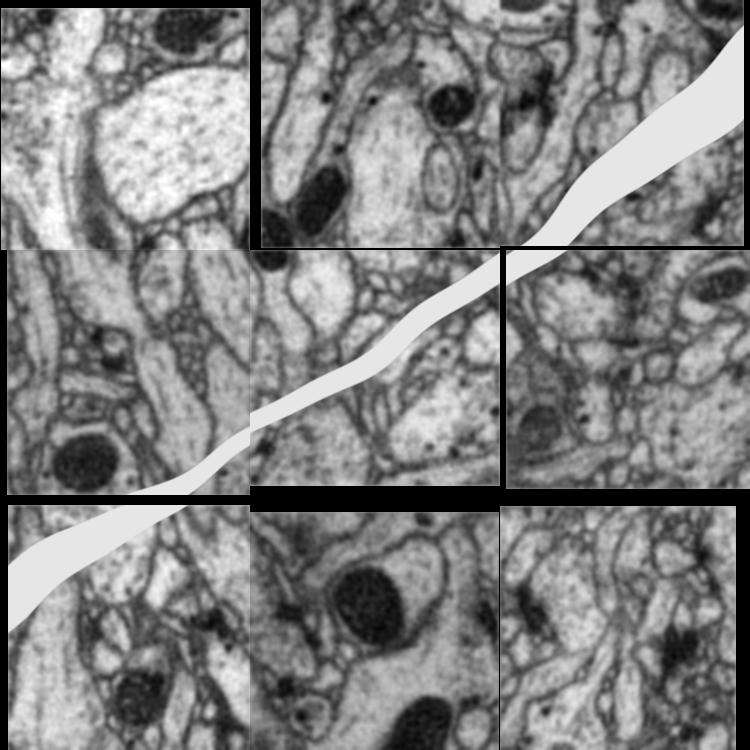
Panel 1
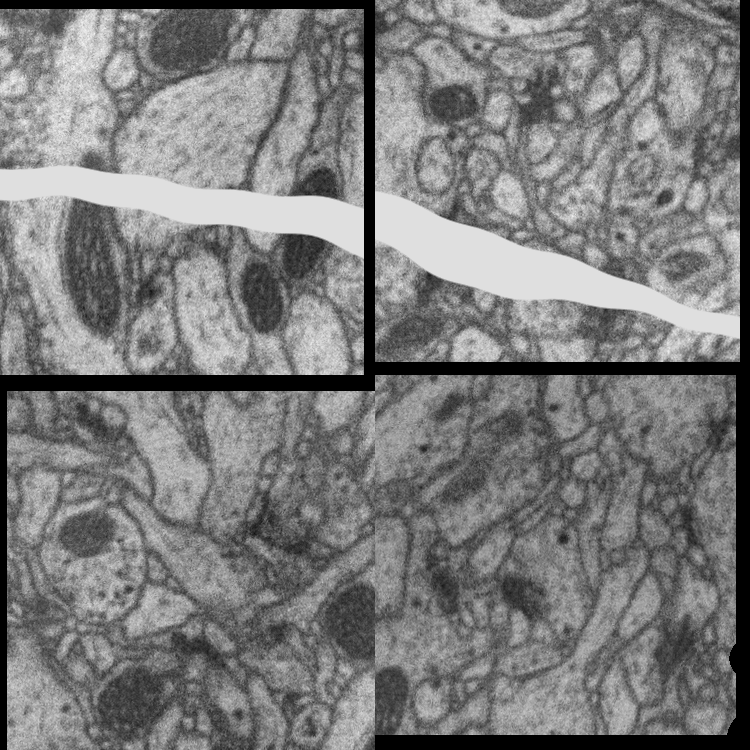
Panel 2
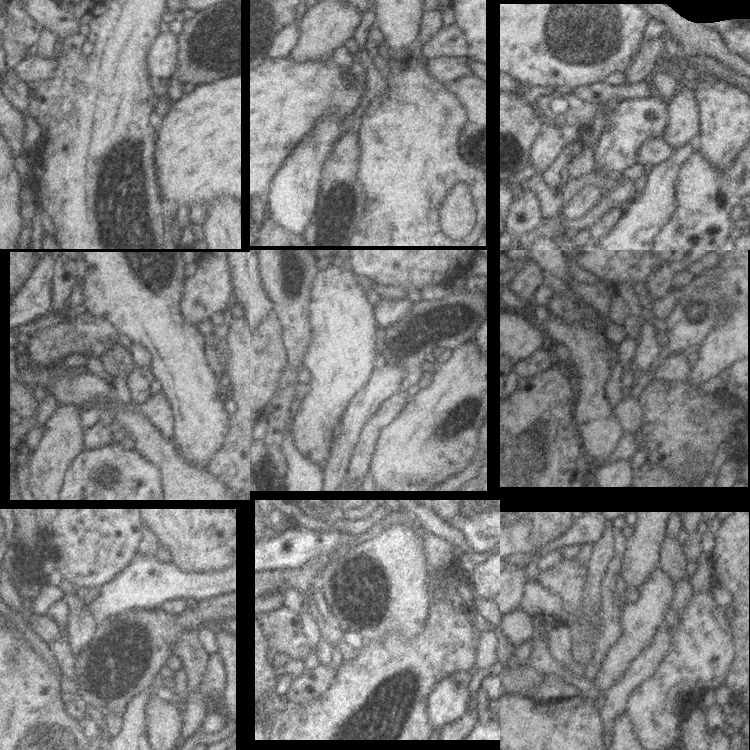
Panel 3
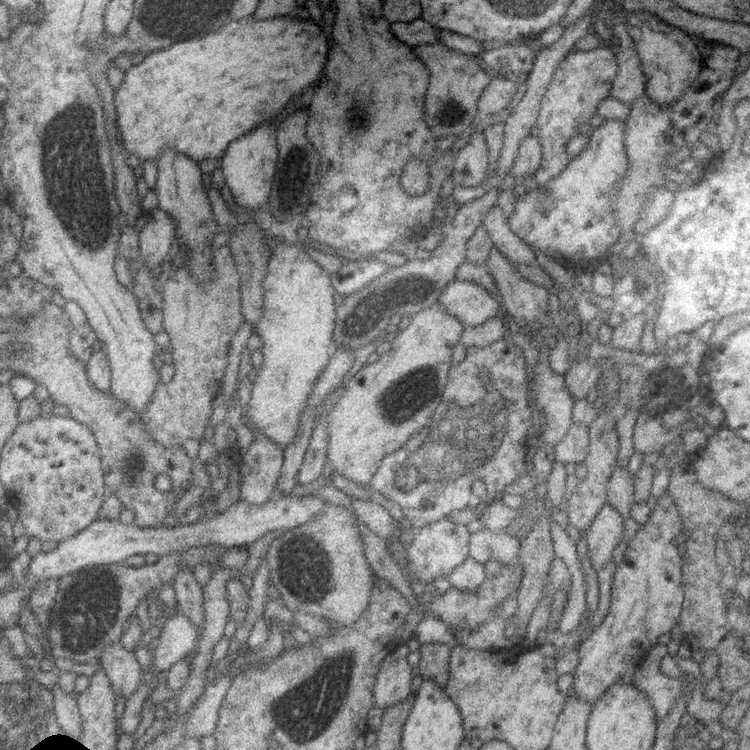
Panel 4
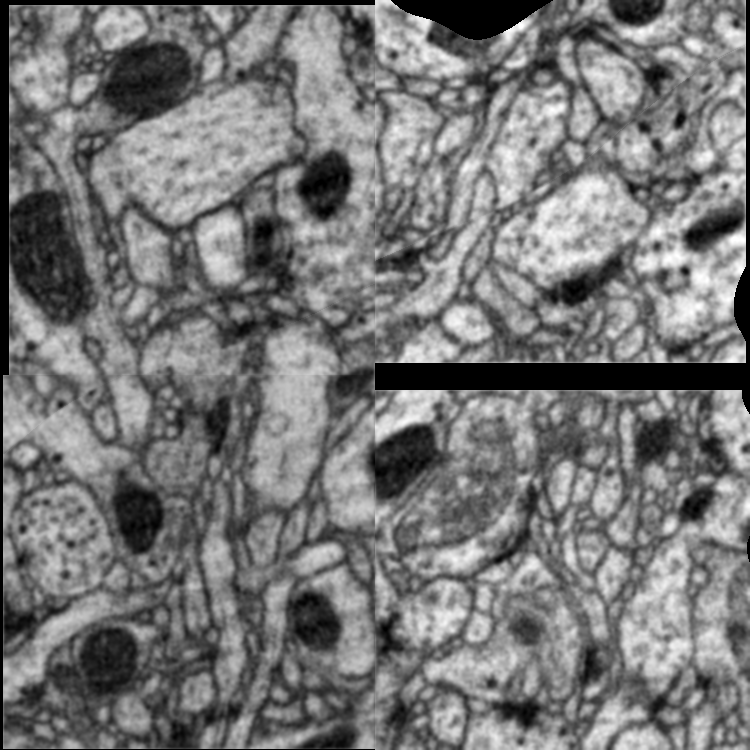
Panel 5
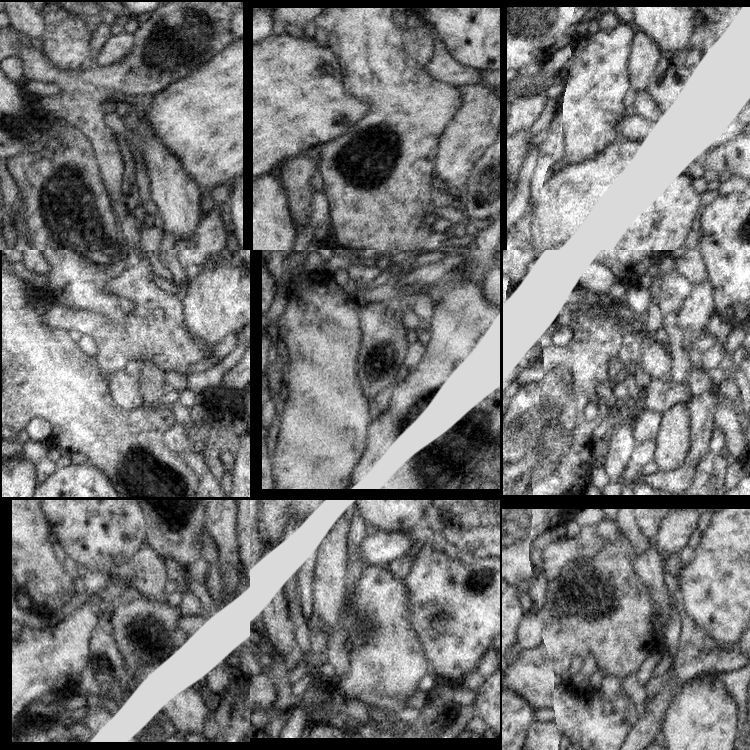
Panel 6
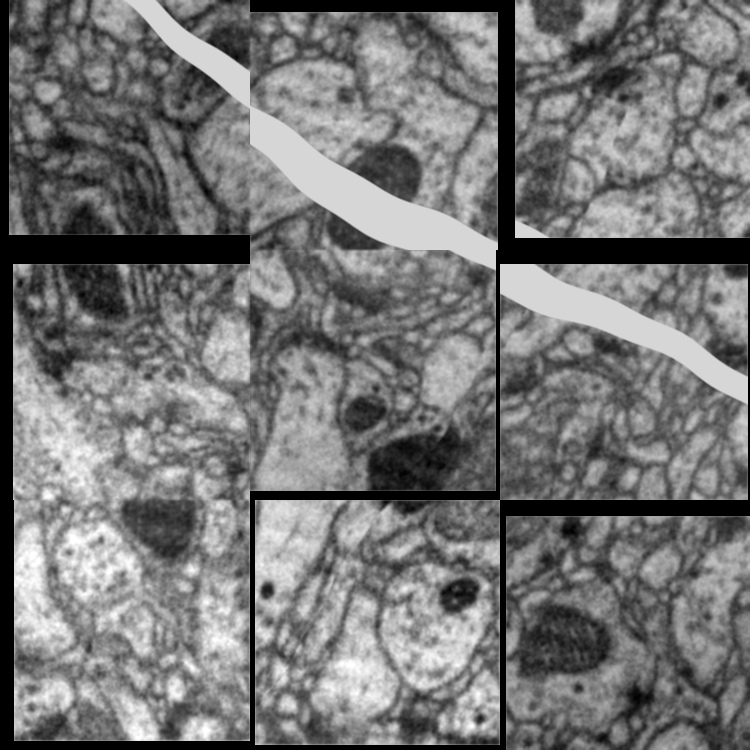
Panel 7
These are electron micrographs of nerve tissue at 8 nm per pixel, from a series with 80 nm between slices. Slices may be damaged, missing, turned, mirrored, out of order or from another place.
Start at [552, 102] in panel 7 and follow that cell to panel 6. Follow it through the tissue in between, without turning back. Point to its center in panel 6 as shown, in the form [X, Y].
[524, 113]

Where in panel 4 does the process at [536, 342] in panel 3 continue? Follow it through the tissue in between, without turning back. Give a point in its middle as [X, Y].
[471, 305]

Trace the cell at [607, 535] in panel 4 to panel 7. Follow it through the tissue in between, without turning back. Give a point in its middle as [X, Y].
[662, 566]

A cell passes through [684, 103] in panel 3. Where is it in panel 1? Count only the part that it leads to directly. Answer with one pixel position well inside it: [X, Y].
[612, 58]

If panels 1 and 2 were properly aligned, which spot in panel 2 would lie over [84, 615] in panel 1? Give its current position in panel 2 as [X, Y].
[64, 630]

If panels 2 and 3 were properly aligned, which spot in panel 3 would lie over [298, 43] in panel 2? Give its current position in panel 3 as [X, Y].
[333, 53]

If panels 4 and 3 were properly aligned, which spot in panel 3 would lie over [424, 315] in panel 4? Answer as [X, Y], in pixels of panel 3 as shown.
[465, 345]

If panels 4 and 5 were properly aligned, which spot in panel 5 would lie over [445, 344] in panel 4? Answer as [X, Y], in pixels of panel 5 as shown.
[443, 401]

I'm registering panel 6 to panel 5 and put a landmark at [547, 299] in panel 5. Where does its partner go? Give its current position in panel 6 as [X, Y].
[607, 278]

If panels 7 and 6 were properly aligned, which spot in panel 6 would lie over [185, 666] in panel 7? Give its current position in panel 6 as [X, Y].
[195, 619]

